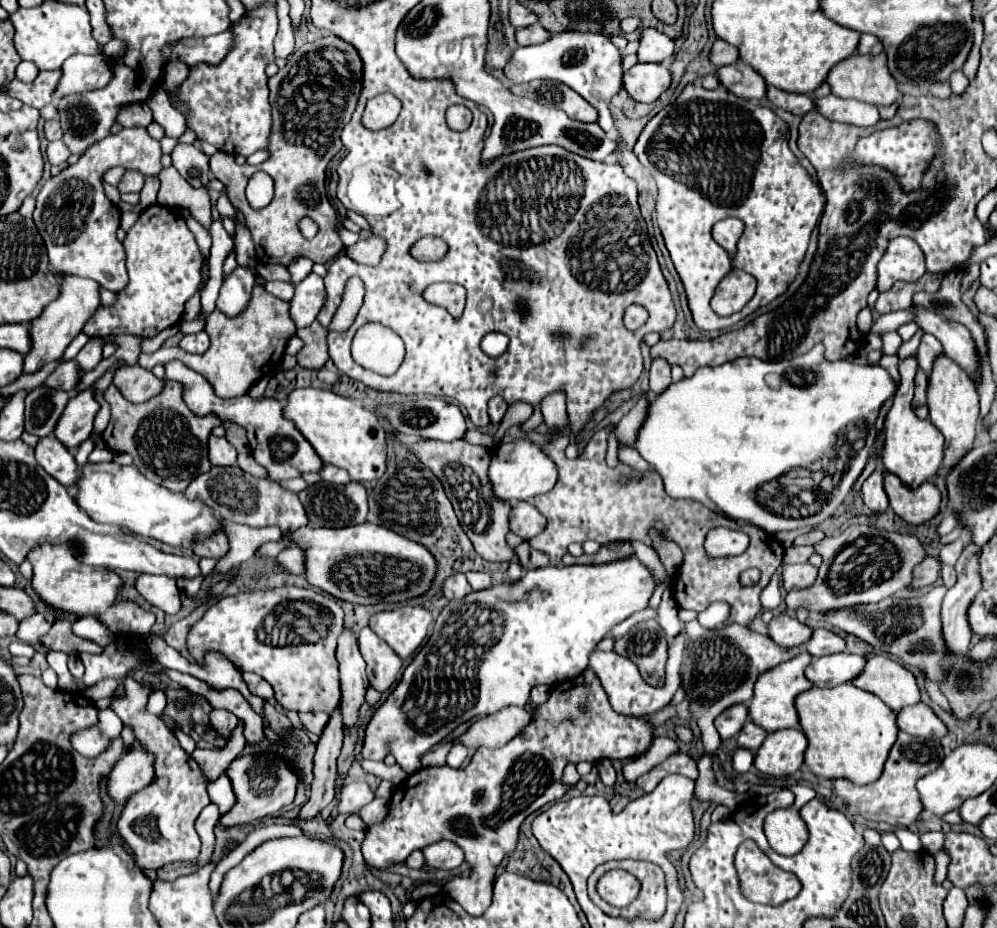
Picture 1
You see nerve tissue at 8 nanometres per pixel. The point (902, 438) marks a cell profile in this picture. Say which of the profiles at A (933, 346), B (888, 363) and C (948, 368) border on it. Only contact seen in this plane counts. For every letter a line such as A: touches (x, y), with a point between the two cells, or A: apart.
A: touches (916, 361)
B: touches (899, 373)
C: touches (942, 437)

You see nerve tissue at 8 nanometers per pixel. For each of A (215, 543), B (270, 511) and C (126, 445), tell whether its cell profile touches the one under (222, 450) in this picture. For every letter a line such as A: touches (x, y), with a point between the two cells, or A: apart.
A: apart
B: touches (223, 465)
C: touches (208, 450)

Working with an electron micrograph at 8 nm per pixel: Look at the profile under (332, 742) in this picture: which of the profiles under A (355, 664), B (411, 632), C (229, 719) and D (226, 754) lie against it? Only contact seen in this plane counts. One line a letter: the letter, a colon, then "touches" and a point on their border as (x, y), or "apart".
A: touches (340, 717)
B: apart
C: apart
D: apart

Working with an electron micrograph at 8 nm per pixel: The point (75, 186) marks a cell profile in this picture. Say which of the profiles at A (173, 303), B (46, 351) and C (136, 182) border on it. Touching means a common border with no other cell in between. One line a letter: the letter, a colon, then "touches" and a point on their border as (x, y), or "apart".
A: touches (126, 268)
B: touches (82, 277)
C: touches (136, 171)

